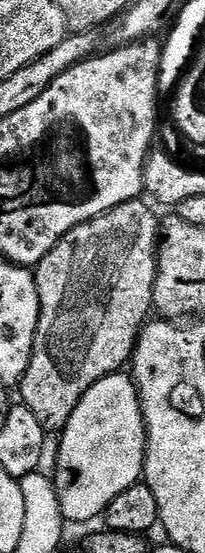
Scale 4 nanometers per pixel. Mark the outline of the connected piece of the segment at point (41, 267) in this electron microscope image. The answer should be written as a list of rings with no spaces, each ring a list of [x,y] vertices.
[[[141,198],[128,200],[75,226],[35,266],[41,313],[33,353],[19,385],[19,400],[39,418],[39,426],[43,426],[46,434],[64,432],[83,394],[95,382],[120,373],[124,369],[121,367],[130,363],[137,337],[150,319],[157,277],[159,219],[143,201]]]

